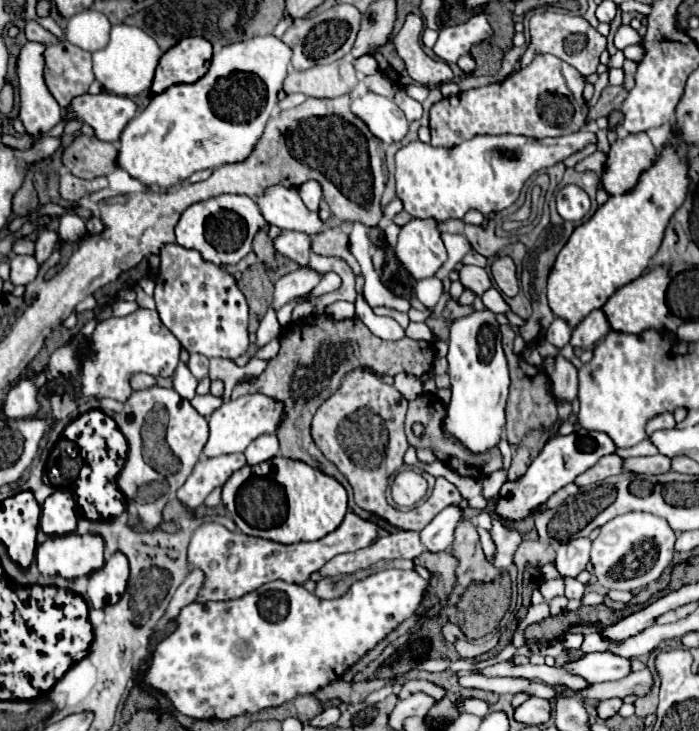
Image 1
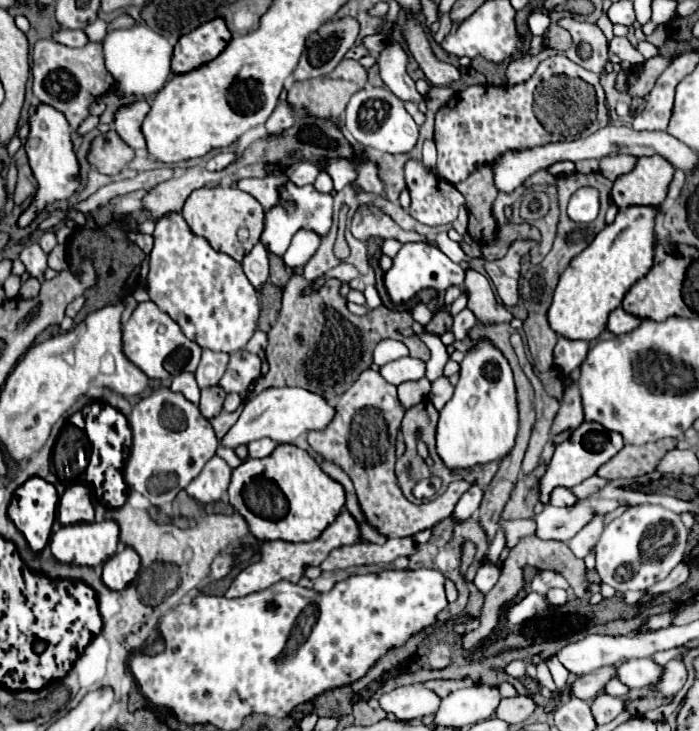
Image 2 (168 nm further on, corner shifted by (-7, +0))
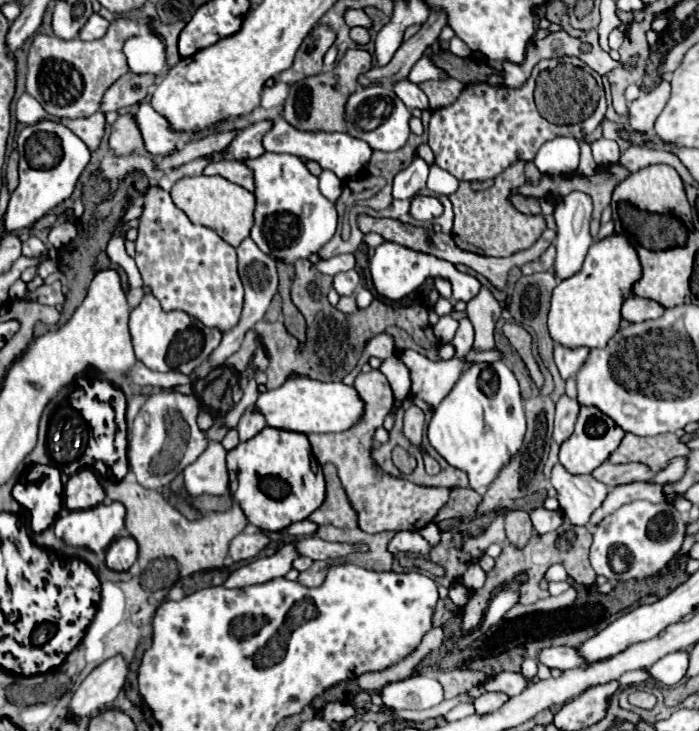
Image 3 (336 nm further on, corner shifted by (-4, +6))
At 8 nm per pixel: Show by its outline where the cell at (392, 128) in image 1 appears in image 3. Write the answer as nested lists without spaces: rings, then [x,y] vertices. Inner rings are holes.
[[[390,85],[358,87],[346,103],[346,125],[348,135],[366,141],[376,151],[398,151],[410,137],[410,109],[396,97]]]

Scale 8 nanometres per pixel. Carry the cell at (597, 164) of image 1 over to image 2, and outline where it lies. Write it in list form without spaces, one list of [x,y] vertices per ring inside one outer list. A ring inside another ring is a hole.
[[[609,155],[599,161],[599,173],[611,181],[615,181],[619,175],[631,171],[635,167],[633,155]]]

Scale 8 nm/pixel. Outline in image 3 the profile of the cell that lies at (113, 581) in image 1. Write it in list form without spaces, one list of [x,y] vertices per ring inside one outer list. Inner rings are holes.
[[[118,537],[106,551],[106,565],[112,571],[128,571],[138,555],[138,543],[134,537]]]

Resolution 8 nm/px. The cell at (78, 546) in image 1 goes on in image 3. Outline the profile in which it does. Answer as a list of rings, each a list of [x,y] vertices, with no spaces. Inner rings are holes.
[[[110,501],[110,503],[102,503],[102,505],[96,505],[92,509],[84,509],[84,511],[66,511],[64,515],[60,515],[56,519],[54,531],[56,531],[56,537],[66,541],[68,545],[88,547],[94,553],[102,553],[122,533],[124,517],[126,517],[124,505],[118,501]]]

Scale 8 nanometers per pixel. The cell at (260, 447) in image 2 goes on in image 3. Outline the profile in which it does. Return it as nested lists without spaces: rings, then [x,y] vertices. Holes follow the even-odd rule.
[[[250,405],[250,407],[244,411],[242,419],[240,419],[240,425],[238,425],[240,441],[248,441],[248,439],[254,437],[256,433],[260,433],[260,429],[266,425],[264,415],[258,413],[258,411],[254,411],[254,409],[256,409],[256,407]]]

